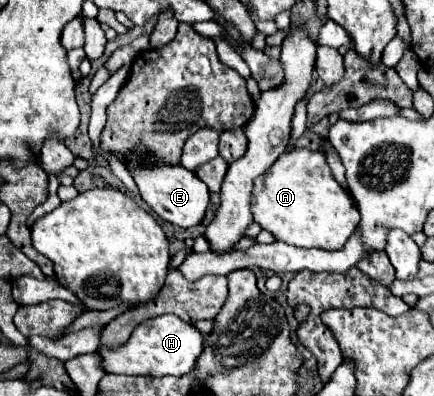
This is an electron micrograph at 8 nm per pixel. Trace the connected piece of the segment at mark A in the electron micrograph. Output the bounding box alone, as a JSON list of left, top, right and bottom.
[252,147,360,251]

